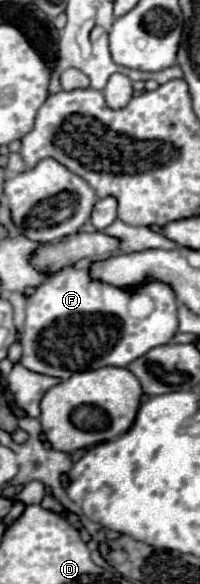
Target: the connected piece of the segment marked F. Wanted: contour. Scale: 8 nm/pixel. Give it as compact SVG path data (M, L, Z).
M65 267L63 271L47 277L33 291L33 295L27 297L27 319L25 329L19 337L19 343L23 347L21 363L31 371L69 379L77 371L95 371L101 367L127 367L131 361L145 355L149 349L169 343L177 333L177 297L173 289L161 281L147 281L141 285L141 289L153 297L155 311L149 317L135 319L127 313L131 293L121 287L113 287L93 279L89 275L89 269Z

